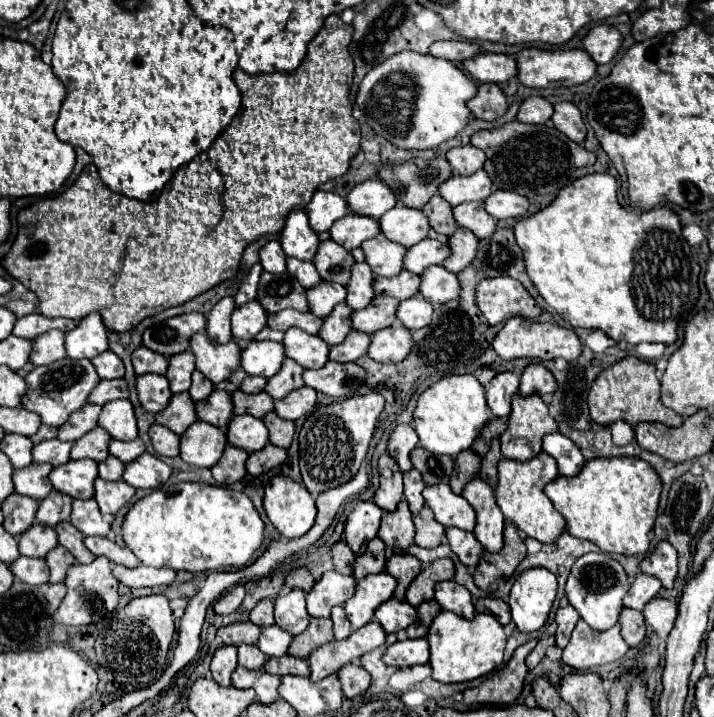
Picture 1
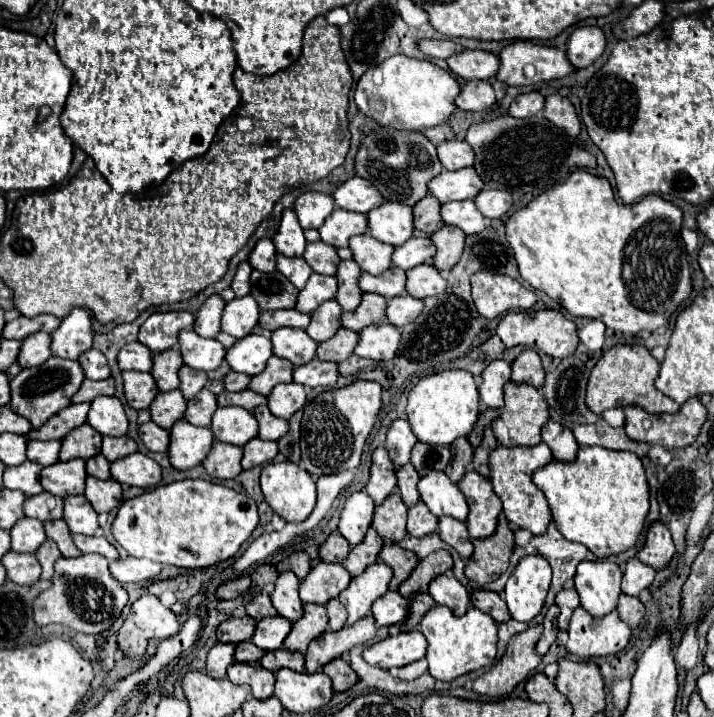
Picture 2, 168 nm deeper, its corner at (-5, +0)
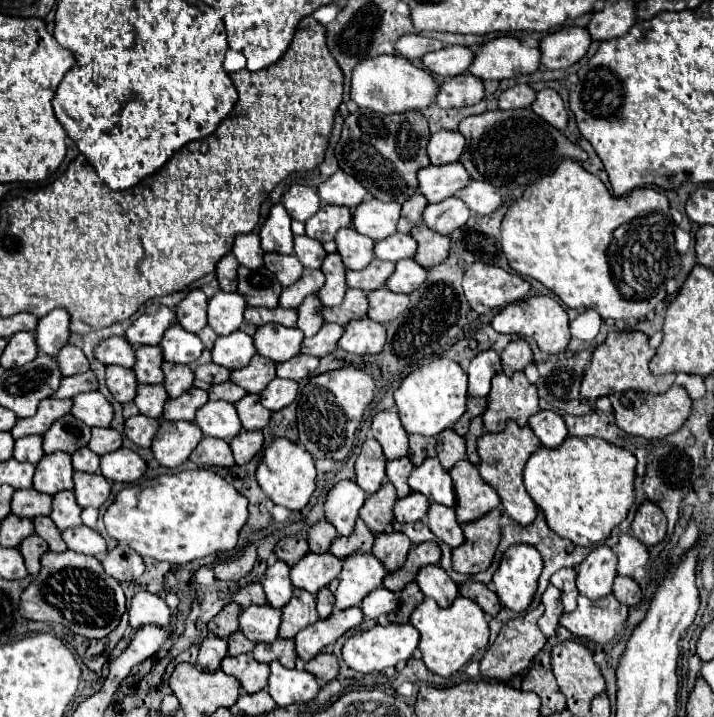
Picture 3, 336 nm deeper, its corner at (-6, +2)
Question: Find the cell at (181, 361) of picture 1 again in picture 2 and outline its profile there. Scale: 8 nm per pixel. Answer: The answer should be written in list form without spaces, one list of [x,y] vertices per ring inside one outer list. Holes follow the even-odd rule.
[[[171,348],[165,352],[159,352],[153,356],[153,378],[157,380],[157,386],[161,392],[169,392],[179,388],[179,368],[183,366],[181,352]]]

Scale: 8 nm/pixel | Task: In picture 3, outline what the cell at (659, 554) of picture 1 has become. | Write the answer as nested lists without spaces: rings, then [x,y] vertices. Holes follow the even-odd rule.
[[[644,500],[636,508],[636,516],[632,522],[632,532],[646,546],[654,546],[666,536],[666,516],[656,506],[656,502]]]

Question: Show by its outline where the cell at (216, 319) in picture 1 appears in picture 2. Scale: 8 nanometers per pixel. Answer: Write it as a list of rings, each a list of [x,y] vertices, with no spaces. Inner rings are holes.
[[[213,294],[211,298],[207,298],[207,302],[199,308],[195,320],[195,332],[201,334],[203,338],[217,338],[217,334],[221,332],[221,316],[223,316],[223,308],[225,308],[225,300],[219,294]]]

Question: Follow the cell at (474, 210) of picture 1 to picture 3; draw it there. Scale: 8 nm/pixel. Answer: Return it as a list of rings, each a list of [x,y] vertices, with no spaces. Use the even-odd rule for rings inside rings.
[[[454,196],[438,204],[428,204],[422,214],[422,222],[438,234],[452,234],[456,228],[462,228],[468,218],[470,210],[466,210],[466,204]]]

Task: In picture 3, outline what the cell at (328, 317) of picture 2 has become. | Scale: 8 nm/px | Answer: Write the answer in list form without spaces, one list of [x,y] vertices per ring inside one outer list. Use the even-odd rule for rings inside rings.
[[[316,296],[304,298],[304,302],[296,308],[298,322],[296,326],[304,332],[304,336],[314,336],[322,328],[322,314],[320,314],[320,302]]]

